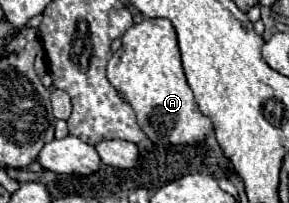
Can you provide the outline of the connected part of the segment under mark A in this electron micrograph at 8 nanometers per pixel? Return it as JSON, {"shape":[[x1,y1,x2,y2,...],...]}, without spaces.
{"shape":[[143,19,139,25,133,25,123,37,123,45,113,53,113,57,107,63,107,79,111,85,119,91,119,95,135,109,137,123,143,129,143,133,153,143,165,143,165,145,197,145,205,141,205,137,213,131,211,119,205,117,193,99,193,91,187,85,183,65,181,65,181,53,177,45,177,35,169,19]]}

